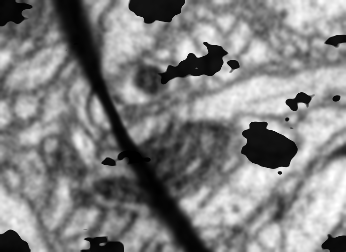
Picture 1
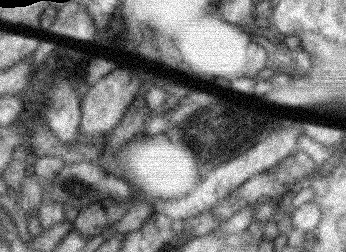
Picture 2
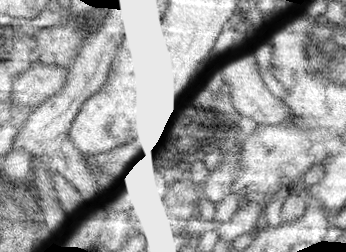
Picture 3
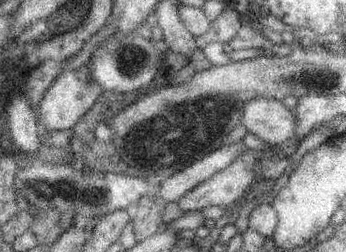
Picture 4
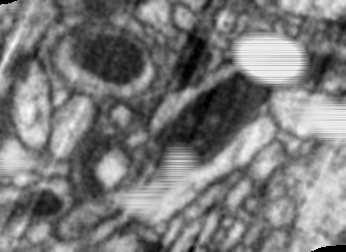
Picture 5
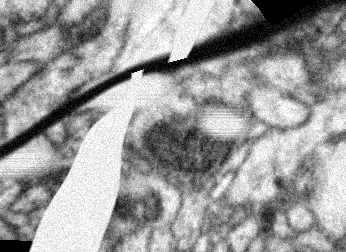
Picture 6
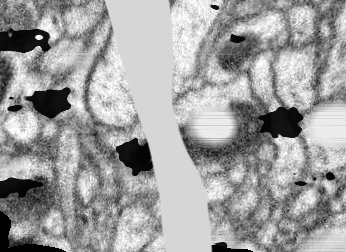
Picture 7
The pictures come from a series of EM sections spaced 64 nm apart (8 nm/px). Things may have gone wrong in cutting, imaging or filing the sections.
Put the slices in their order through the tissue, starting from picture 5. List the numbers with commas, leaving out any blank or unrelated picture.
5, 2, 4, 1, 6, 3, 7

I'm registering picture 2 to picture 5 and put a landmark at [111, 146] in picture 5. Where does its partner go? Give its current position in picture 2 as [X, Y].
[140, 130]

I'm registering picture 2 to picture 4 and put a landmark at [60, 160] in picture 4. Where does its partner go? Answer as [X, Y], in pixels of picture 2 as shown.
[105, 160]

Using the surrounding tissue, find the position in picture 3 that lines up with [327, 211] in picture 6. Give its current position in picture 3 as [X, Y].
[328, 201]

